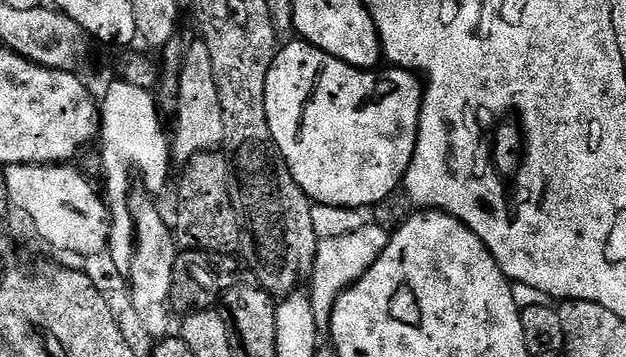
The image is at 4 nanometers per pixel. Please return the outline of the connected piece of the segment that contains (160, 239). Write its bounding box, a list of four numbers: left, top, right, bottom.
[127,189,179,337]

